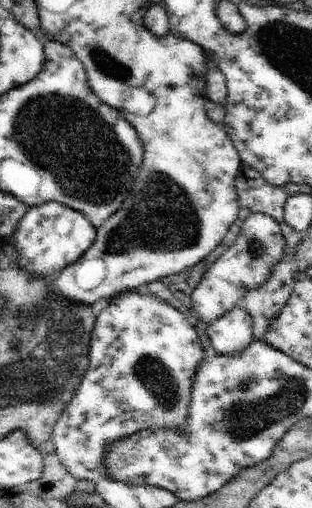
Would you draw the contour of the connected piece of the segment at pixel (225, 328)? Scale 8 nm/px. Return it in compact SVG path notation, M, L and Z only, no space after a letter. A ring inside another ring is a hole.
M242 304L234 306L234 309L207 327L211 347L206 352L206 359L217 355L239 356L254 341L252 330L252 316Z

